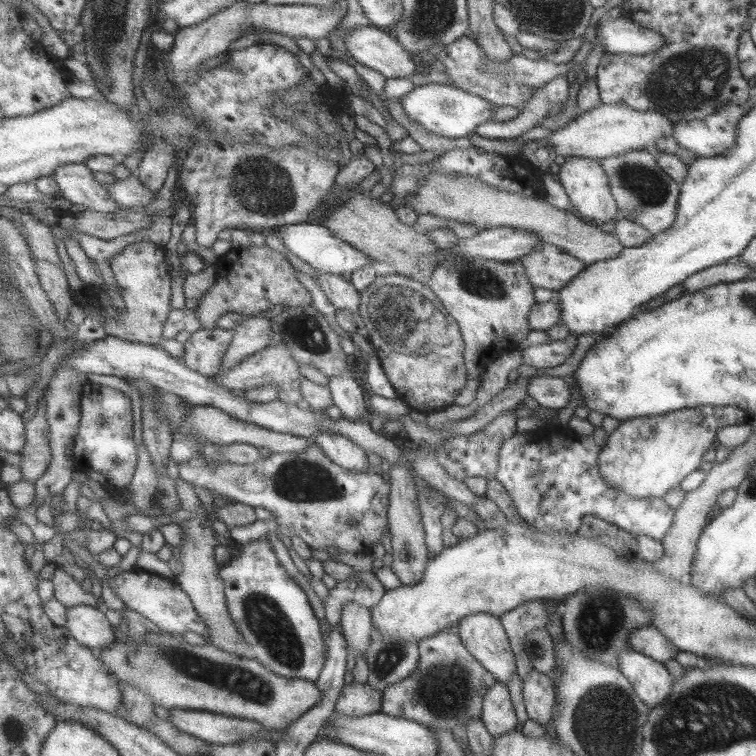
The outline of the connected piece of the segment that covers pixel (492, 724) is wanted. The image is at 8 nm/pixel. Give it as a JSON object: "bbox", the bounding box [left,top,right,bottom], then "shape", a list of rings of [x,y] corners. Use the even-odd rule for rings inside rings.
{"bbox":[481,682,518,737],"shape":[[[496,682],[486,693],[481,720],[493,737],[504,736],[507,732],[514,731],[518,726],[510,692],[503,683]]]}

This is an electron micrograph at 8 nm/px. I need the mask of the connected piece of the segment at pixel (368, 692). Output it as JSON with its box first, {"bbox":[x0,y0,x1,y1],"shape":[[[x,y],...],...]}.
{"bbox":[337,683,382,717],"shape":[[[351,683],[344,685],[342,696],[337,704],[338,713],[346,717],[364,717],[368,714],[380,713],[382,692],[376,691],[366,684]]]}

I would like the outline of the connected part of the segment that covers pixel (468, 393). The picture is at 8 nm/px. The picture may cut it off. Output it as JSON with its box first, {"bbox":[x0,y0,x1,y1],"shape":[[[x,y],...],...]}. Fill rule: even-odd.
{"bbox":[428,256,536,406],"shape":[[[448,256],[437,264],[428,286],[439,298],[450,317],[459,325],[465,349],[467,383],[455,398],[455,406],[466,406],[476,396],[480,377],[486,365],[495,357],[513,349],[531,331],[528,325],[530,308],[536,304],[533,287],[521,259],[495,261]]]}

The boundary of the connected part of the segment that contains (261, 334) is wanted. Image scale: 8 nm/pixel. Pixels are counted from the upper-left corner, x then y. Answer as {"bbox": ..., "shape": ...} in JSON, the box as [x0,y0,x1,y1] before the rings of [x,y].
{"bbox":[223,317,274,371],"shape":[[[262,317],[244,319],[234,330],[236,336],[229,352],[226,353],[223,371],[231,370],[244,362],[244,359],[249,359],[271,346],[274,332],[272,322],[272,319]]]}

